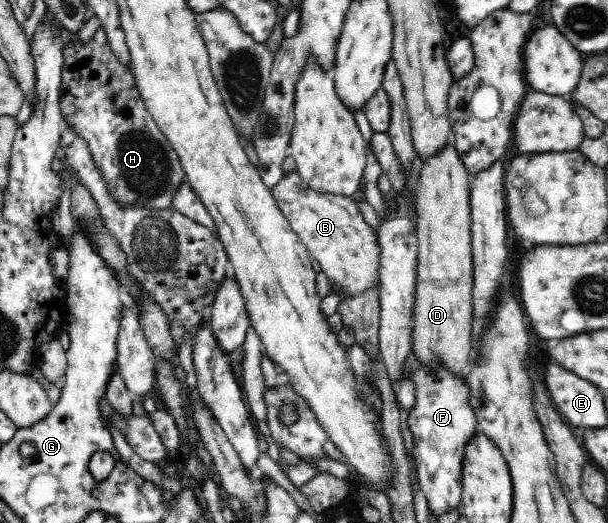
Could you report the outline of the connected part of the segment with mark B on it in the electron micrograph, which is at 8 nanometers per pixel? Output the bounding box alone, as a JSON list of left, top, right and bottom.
[270,170,379,295]

